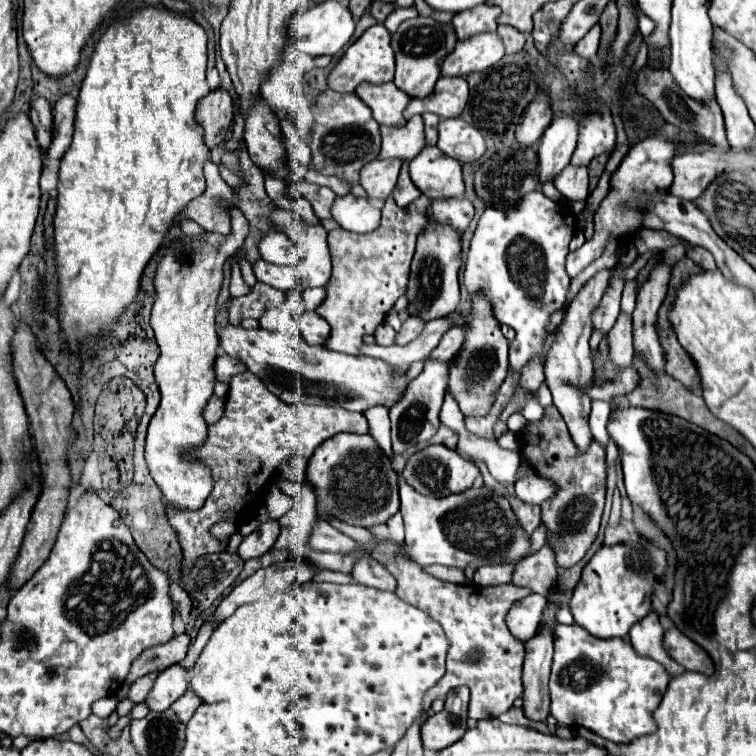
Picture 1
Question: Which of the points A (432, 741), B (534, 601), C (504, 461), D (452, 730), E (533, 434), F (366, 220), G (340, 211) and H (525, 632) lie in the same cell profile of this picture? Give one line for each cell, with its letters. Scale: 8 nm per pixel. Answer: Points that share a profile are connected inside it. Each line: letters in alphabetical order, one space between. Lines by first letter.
A D
B H
C
E
F G

